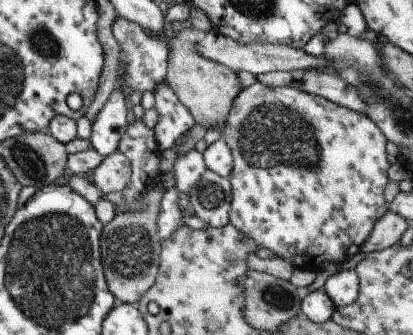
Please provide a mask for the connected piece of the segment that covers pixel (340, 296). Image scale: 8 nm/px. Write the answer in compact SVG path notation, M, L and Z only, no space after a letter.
M355 268L342 269L328 277L323 288L337 309L353 303L360 290L357 270Z

